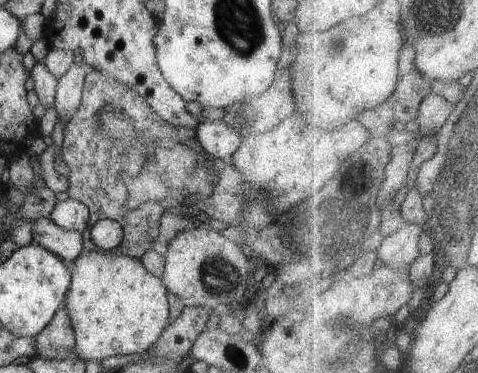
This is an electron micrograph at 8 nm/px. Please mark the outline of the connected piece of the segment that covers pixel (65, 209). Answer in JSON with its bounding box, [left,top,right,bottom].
[50,199,89,233]

